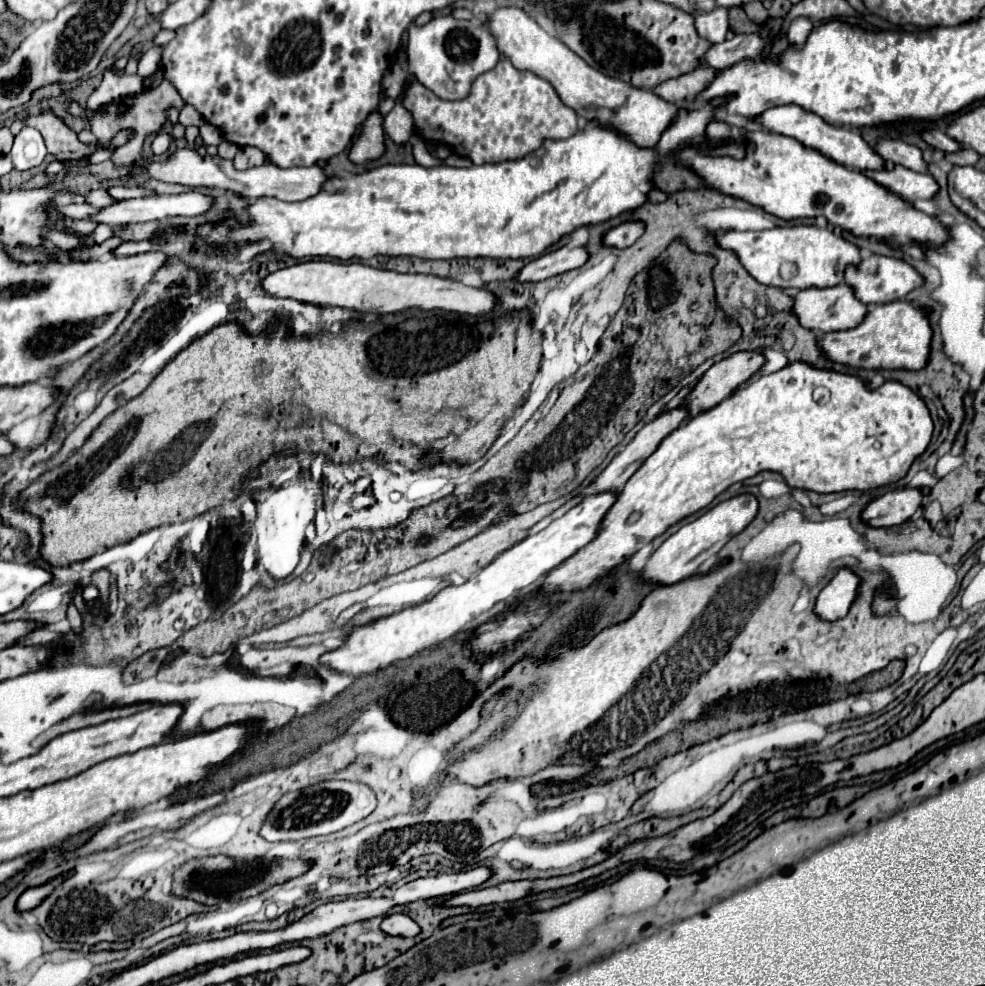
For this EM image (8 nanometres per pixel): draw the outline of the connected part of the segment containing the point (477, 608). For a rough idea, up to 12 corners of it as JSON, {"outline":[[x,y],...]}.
{"outline":[[616,492],[582,498],[476,578],[356,626],[320,664],[358,678],[518,596],[596,536]]}

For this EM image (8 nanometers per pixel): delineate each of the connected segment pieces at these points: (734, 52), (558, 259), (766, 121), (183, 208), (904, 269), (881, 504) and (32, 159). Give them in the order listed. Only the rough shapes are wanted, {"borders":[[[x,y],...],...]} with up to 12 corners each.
{"borders":[[[736,34],[714,44],[702,66],[724,70],[756,58],[768,40]],[[558,248],[528,262],[516,276],[520,282],[580,268],[588,252]],[[796,104],[754,122],[854,170],[886,162],[858,130],[832,126]],[[202,192],[122,200],[90,220],[124,226],[168,216],[202,216]],[[872,254],[846,268],[864,304],[902,300],[922,286],[904,260]],[[916,488],[890,490],[866,504],[860,518],[872,528],[906,522],[920,506]],[[22,128],[10,158],[16,170],[30,170],[46,156],[36,128]]]}

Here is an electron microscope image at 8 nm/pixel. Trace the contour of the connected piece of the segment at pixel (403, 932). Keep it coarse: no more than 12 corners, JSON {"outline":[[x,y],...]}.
{"outline":[[406,914],[384,916],[380,928],[390,936],[416,936],[418,924]]}

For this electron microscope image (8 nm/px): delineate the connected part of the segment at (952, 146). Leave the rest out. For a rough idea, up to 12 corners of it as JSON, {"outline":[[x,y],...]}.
{"outline":[[936,128],[920,132],[926,144],[946,152],[960,148],[956,140]]}

